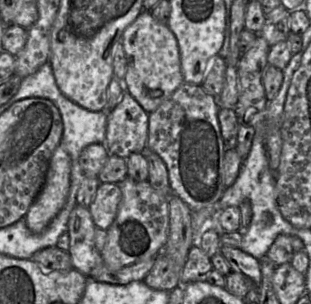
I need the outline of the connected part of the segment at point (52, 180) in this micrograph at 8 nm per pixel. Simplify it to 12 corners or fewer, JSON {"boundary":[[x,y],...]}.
{"boundary":[[59,144],[25,216],[43,233],[64,207],[71,158]]}

